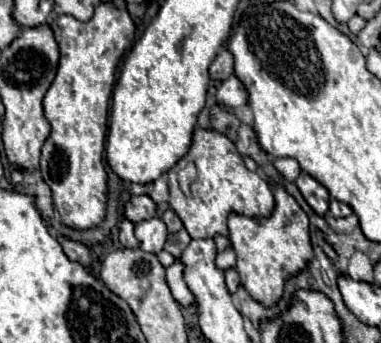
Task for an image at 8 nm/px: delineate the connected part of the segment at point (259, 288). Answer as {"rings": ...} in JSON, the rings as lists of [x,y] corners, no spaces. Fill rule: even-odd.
{"rings":[[[274,182],[272,190],[276,206],[270,216],[250,218],[236,212],[230,212],[228,216],[228,238],[230,246],[236,252],[236,270],[240,274],[242,286],[254,296],[254,300],[262,300],[262,304],[266,306],[274,306],[278,302],[284,290],[286,276],[306,268],[312,256],[306,212],[284,190],[282,184]]]}

